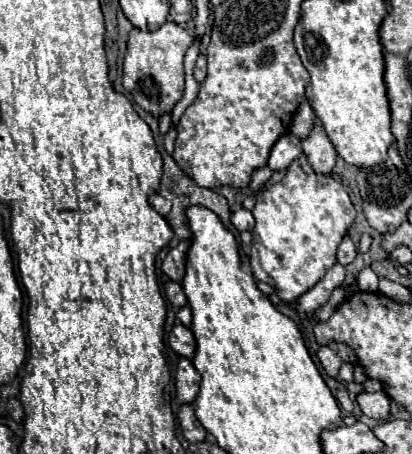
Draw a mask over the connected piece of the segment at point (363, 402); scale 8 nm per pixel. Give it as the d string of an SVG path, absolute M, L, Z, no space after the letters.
M359 394L357 402L359 402L365 416L377 418L377 420L387 420L389 418L391 400L383 398L383 394Z

